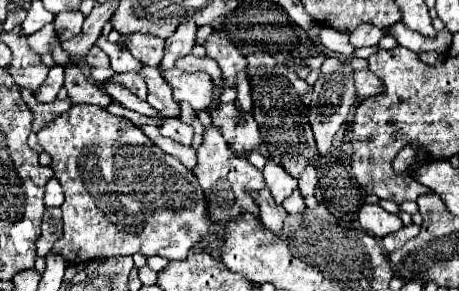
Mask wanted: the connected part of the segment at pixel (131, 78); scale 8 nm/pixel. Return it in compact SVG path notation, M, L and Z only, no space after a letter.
M129 71L129 73L119 73L111 79L113 83L125 83L125 87L129 87L129 91L133 91L137 97L145 99L147 97L147 85L141 79L141 75L137 71Z

